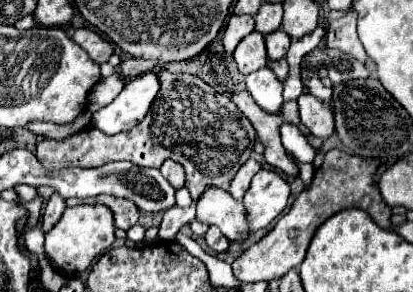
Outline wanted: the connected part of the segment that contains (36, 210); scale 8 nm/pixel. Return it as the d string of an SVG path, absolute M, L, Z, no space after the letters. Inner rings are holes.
M37 197L35 201L21 201L19 199L19 203L21 205L25 205L27 207L27 211L29 211L29 219L27 219L27 223L25 223L25 227L23 227L23 231L21 231L21 237L19 237L19 242L23 244L25 248L25 256L29 256L29 250L25 245L25 231L27 229L33 229L33 227L37 227L37 223L39 223L39 215L41 215L41 205L43 205L43 197Z

